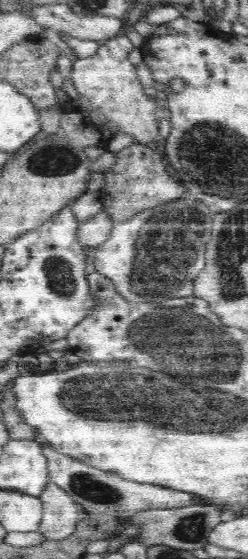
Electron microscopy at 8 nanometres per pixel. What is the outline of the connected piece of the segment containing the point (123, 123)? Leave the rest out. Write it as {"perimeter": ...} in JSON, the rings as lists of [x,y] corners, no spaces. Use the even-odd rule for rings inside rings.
{"perimeter":[[[124,33],[111,39],[101,41],[95,55],[86,58],[77,58],[72,63],[71,79],[79,93],[78,99],[72,99],[67,105],[57,133],[47,134],[47,139],[64,139],[77,147],[84,150],[85,147],[104,147],[117,135],[133,135],[134,143],[148,144],[155,146],[159,137],[160,119],[155,114],[158,103],[161,100],[155,100],[145,94],[145,88],[141,86],[137,78],[137,68],[129,59],[129,51],[133,49],[133,43]]]}

